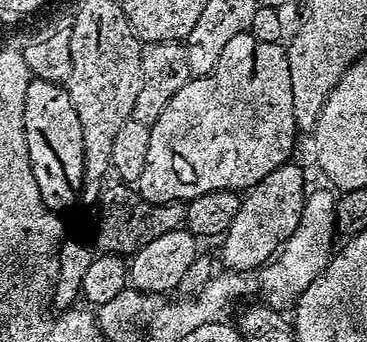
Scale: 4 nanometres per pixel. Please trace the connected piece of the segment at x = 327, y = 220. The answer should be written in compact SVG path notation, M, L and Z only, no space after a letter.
M331 190L307 192L303 200L300 220L297 227L289 233L287 239L280 244L278 254L259 272L260 283L268 294L267 306L284 309L284 306L299 299L305 287L313 283L325 269L334 254L332 235L336 230L336 200L337 196Z

